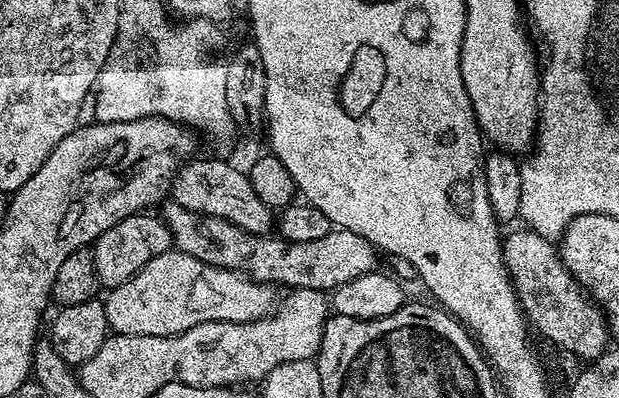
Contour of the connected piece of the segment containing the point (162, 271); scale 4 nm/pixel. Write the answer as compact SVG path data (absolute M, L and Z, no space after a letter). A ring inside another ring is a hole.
M177 249L153 256L141 272L106 295L103 307L114 333L168 338L206 322L258 322L277 309L276 287L254 282L237 270L210 266Z

